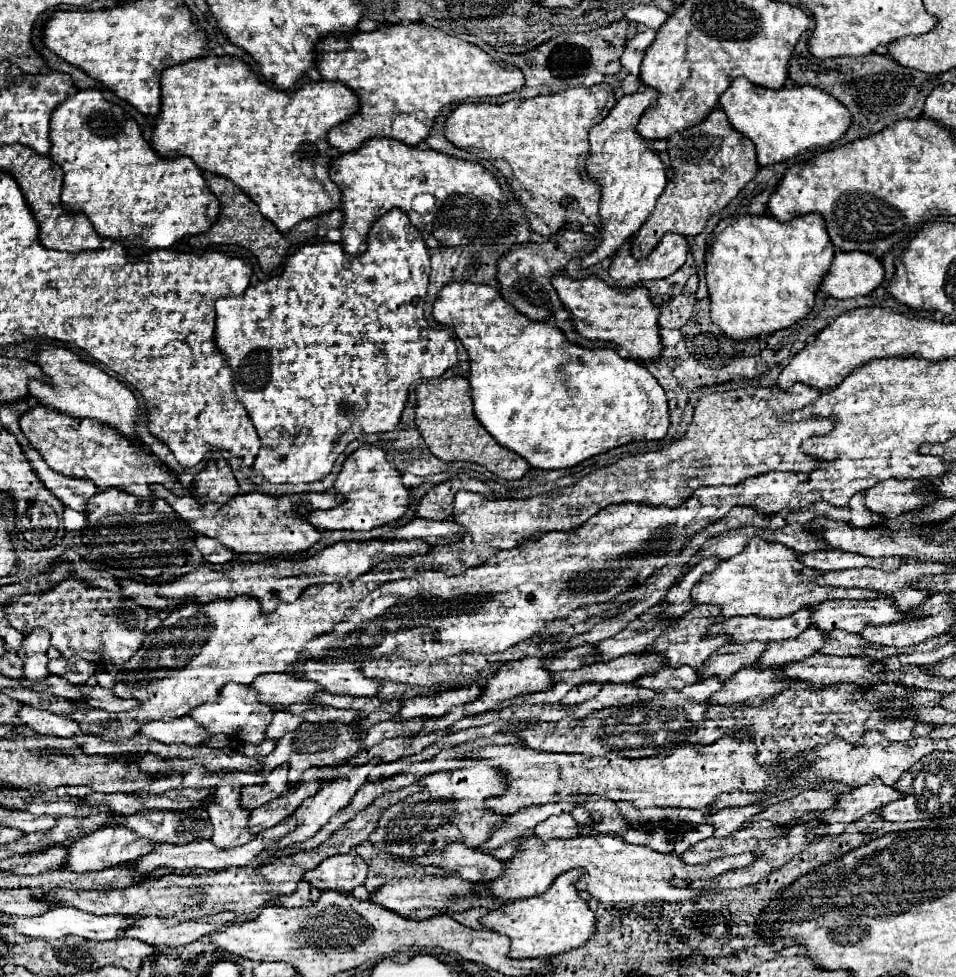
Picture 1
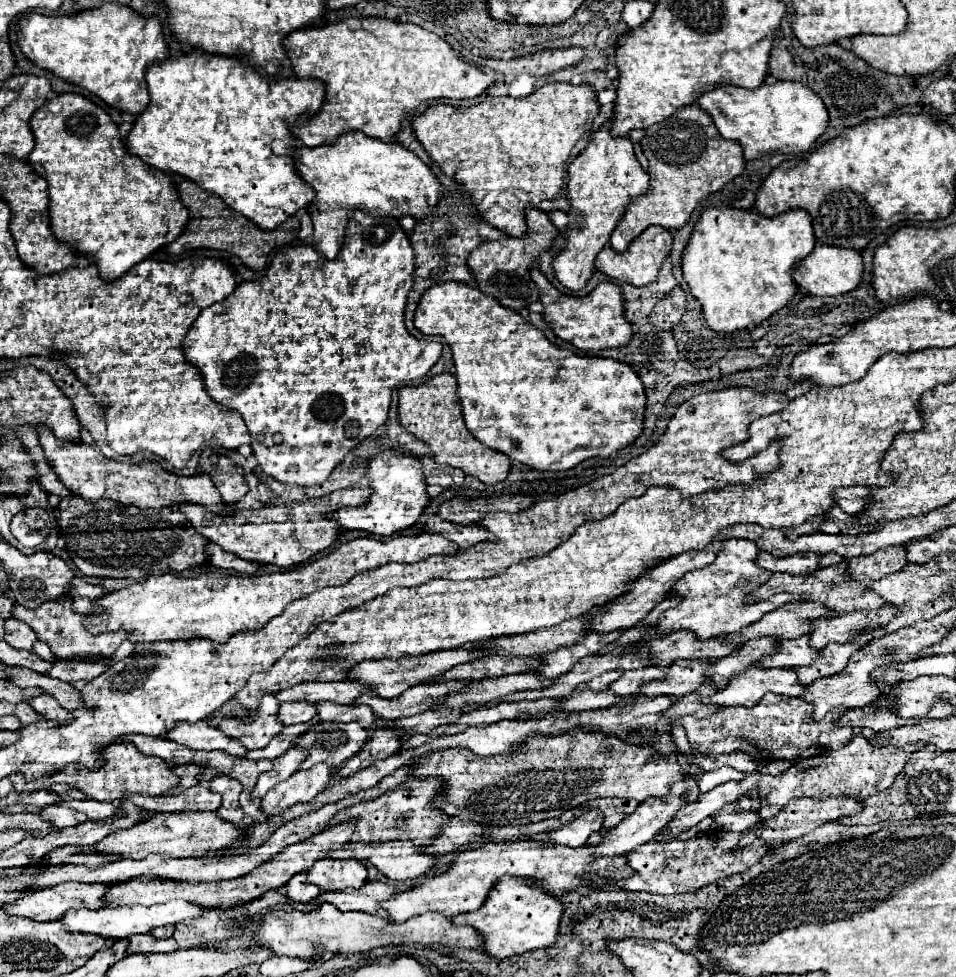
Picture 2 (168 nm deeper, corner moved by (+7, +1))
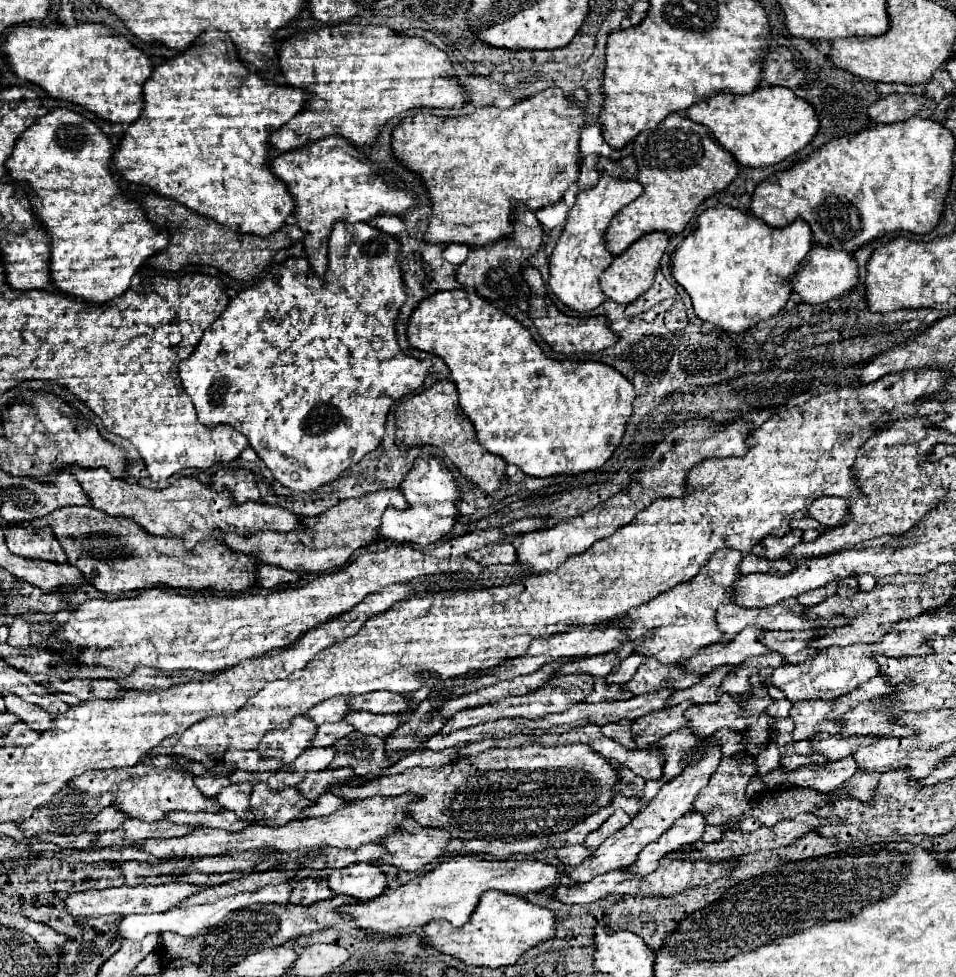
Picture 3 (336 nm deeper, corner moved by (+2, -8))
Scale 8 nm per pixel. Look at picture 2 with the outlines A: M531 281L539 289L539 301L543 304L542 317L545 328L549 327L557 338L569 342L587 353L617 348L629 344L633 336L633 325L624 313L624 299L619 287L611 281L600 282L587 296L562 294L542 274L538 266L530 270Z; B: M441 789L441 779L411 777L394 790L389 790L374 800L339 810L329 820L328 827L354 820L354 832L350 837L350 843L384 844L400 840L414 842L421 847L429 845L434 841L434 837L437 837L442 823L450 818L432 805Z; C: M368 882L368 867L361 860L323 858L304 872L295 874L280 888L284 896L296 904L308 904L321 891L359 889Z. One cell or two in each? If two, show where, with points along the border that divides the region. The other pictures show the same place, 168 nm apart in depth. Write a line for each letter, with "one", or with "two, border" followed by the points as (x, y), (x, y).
A: one
B: one
C: two, border (306, 871), (307, 880), (322, 890)

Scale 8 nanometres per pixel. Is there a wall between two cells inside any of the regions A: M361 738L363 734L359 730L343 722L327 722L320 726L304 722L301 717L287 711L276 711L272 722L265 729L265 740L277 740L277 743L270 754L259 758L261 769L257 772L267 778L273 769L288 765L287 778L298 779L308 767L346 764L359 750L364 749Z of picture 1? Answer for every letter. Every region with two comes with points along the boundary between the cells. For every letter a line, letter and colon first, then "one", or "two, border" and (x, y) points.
A: two, border (303, 722), (290, 732), (276, 739)

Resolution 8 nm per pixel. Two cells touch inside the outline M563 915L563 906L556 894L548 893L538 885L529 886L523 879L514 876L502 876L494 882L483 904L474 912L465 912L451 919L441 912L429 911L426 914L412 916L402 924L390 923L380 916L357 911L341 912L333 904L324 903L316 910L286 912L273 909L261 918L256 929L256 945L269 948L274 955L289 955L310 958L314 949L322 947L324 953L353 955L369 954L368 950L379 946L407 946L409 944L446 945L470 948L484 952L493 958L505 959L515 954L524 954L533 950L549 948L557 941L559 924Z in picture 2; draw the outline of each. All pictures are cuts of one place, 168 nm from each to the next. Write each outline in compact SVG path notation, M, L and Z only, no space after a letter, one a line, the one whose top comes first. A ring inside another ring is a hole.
M502 876L494 882L487 898L483 904L474 912L465 912L451 917L452 924L467 925L475 928L483 939L483 952L493 958L505 959L515 954L524 954L533 950L549 948L557 941L559 924L563 915L563 906L556 894L548 893L538 885L529 886L523 879L514 876Z
M324 903L310 912L294 909L286 912L276 908L261 918L259 923L260 926L255 931L255 944L262 948L269 948L274 955L310 958L313 957L314 949L318 946L322 947L324 953L338 951L341 955L356 953L367 955L368 950L373 948L395 946L395 944L399 944L397 947L425 944L426 949L429 949L430 945L446 945L483 952L483 939L475 928L452 924L451 919L435 911L412 916L402 924L395 924L372 914L357 911L341 912L333 904Z

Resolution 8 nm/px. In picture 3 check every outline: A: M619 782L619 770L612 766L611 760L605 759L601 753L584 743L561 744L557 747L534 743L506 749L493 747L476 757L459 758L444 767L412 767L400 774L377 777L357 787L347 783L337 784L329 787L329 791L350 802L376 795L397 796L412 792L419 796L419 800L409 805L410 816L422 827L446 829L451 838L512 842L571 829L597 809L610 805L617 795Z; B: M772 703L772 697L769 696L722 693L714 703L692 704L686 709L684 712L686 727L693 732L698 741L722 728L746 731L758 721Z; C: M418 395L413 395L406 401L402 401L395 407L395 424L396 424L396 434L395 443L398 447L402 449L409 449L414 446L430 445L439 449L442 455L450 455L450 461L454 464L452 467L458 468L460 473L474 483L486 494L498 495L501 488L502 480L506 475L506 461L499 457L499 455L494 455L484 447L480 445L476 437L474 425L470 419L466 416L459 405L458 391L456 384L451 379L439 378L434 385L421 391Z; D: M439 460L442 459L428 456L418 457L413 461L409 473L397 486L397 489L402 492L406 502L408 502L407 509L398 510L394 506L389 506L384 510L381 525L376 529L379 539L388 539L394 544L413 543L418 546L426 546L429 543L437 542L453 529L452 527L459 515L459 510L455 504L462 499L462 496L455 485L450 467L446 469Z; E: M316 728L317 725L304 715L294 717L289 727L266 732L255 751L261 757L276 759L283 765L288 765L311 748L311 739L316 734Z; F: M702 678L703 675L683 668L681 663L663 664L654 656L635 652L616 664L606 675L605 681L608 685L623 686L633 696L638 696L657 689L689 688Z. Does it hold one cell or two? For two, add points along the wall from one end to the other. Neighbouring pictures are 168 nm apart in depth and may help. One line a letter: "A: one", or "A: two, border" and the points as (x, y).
A: one
B: one
C: one
D: one
E: one
F: two, border (647, 656), (635, 671), (624, 686)

